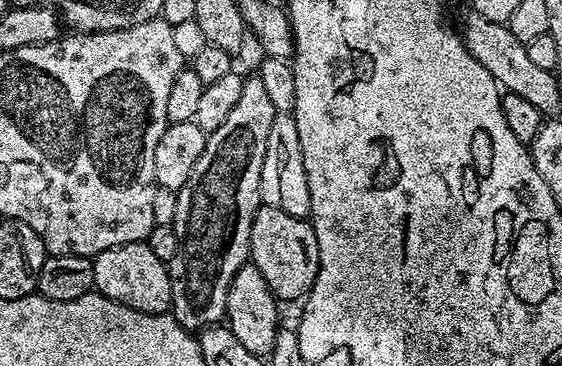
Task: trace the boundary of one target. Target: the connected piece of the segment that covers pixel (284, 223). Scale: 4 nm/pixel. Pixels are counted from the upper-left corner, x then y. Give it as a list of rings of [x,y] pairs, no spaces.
[[[259,206],[250,230],[249,262],[260,269],[275,299],[301,300],[309,295],[320,265],[320,249],[316,245],[313,225],[306,219],[292,217],[292,213],[284,213],[284,209]]]

